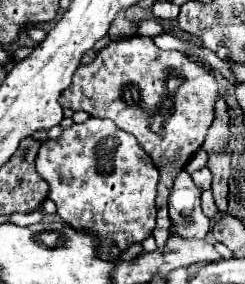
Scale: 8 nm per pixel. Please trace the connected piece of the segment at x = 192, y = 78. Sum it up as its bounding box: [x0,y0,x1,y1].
[60,36,218,248]

